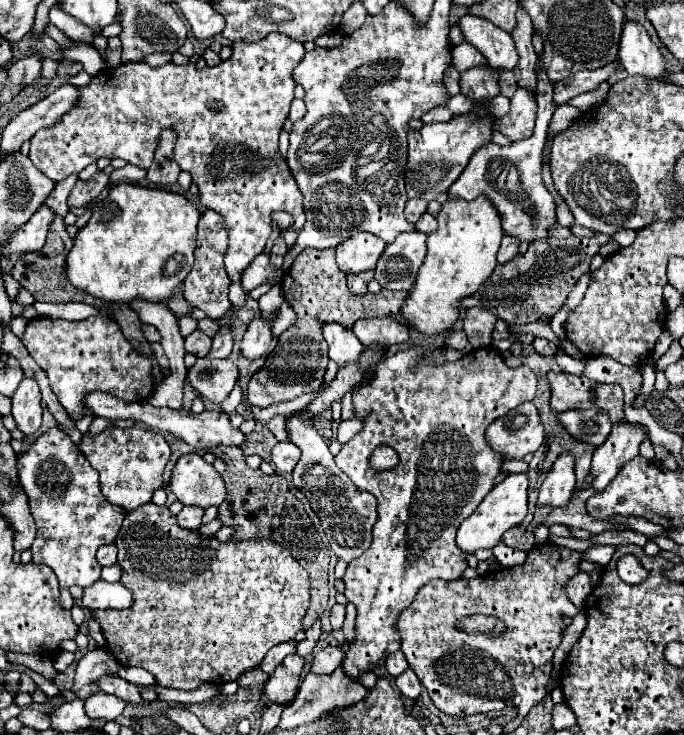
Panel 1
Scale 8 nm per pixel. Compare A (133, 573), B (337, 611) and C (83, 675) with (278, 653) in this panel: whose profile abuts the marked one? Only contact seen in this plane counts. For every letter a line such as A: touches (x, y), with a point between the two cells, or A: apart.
A: touches (271, 649)
B: apart
C: apart

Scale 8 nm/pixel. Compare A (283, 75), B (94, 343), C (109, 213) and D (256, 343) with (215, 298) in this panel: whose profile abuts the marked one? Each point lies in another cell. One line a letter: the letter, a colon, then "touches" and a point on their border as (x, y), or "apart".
A: touches (227, 241)
B: apart
C: touches (194, 249)
D: apart

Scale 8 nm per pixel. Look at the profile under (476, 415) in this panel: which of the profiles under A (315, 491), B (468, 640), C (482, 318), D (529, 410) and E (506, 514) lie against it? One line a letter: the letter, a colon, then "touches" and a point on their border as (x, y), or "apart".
A: touches (366, 491)
B: touches (412, 602)
C: touches (482, 346)
D: touches (493, 421)
E: touches (465, 519)

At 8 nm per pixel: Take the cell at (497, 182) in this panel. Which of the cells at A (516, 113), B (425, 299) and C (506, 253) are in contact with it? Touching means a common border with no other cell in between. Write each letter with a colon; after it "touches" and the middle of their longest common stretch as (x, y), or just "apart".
A: touches (534, 124)
B: touches (490, 201)
C: touches (515, 237)

